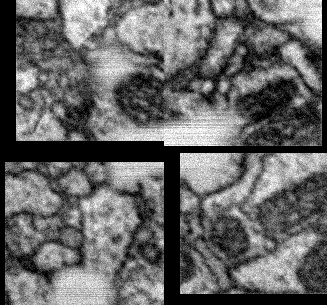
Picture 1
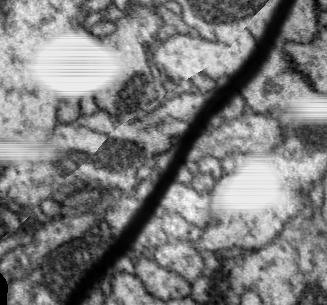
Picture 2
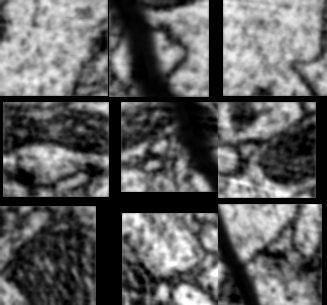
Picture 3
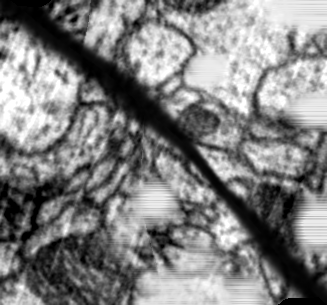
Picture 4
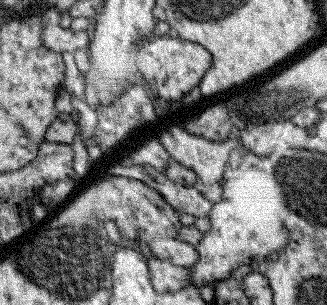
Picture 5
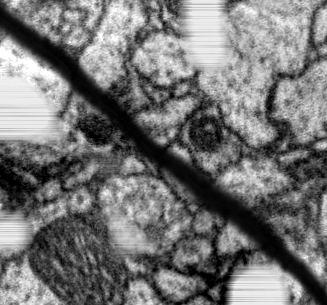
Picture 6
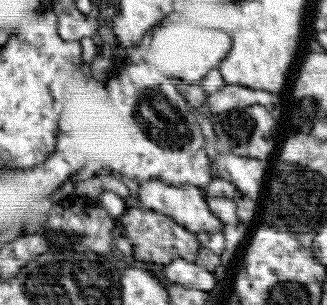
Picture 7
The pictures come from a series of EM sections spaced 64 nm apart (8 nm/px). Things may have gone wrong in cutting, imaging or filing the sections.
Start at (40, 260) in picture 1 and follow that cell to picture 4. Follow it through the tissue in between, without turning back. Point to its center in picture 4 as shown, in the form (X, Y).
(195, 239)

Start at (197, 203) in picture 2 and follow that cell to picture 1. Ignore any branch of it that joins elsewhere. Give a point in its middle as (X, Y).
(9, 196)

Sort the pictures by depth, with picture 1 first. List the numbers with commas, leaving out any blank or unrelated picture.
1, 7, 5, 4, 6, 2, 3

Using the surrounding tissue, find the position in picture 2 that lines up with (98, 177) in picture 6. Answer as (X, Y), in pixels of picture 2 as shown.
(113, 203)

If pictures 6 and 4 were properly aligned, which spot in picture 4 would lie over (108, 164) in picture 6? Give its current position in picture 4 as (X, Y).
(110, 180)

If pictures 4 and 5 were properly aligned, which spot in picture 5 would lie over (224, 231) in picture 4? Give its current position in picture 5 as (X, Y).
(213, 249)

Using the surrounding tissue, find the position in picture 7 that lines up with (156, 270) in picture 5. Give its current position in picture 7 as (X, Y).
(177, 296)

